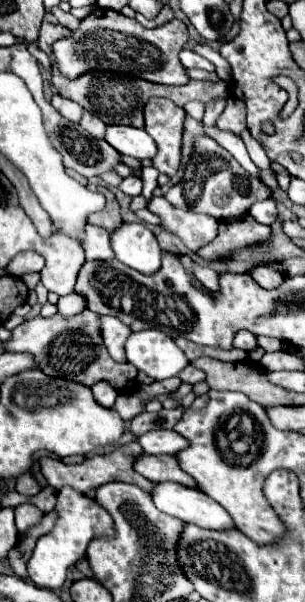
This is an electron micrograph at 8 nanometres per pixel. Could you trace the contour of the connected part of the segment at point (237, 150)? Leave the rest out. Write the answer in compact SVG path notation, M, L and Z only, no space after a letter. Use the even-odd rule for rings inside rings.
M205 127L205 133L207 133L209 137L213 137L221 147L225 147L225 149L239 161L239 165L241 165L249 175L253 175L253 177L257 177L259 181L263 181L263 179L261 179L261 173L259 173L259 167L251 161L249 153L247 153L247 147L243 145L241 137L229 133L229 131L213 129L213 127Z

